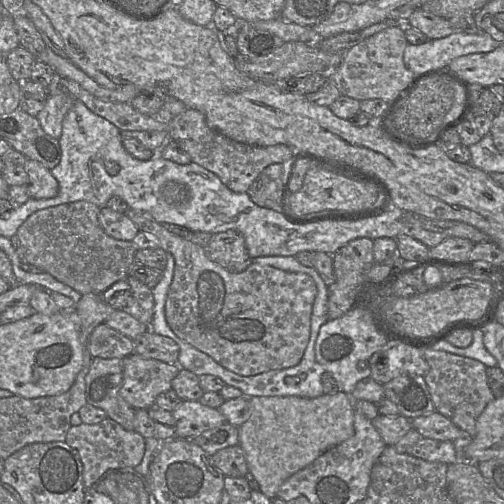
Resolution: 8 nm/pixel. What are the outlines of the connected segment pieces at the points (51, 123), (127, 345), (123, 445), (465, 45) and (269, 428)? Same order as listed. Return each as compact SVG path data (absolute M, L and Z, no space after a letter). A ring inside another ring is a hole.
M69 94L49 95L45 106L36 116L44 132L56 139L62 135L62 122L75 99Z
M105 323L99 324L92 331L88 348L93 358L124 359L134 354L133 340Z
M108 417L98 424L82 423L72 426L65 442L79 453L86 489L90 488L108 470L137 467L142 462L145 453L145 438L142 435L136 431L125 430Z
M475 26L467 30L456 30L443 38L429 39L423 44L408 44L403 60L413 73L423 74L447 67L452 60L461 56L492 52L499 45L489 34Z
M343 391L323 394L316 398L299 396L270 396L249 398L249 417L239 427L238 446L244 451L248 471L269 499L277 497L281 485L293 474L314 462L321 454L354 435L354 404Z

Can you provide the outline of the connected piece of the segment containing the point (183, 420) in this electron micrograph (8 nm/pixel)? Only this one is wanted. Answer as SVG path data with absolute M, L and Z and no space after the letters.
M182 401L171 413L176 421L175 436L184 440L192 440L226 422L219 409L207 407L199 401Z

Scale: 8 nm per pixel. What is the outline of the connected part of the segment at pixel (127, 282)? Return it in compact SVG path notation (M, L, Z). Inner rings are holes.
M128 275L105 290L102 300L116 311L127 312L141 323L151 328L154 314L152 289L135 277Z

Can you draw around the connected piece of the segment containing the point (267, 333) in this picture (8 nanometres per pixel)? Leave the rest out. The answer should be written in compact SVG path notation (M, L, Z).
M129 207L125 211L125 215L136 224L139 231L154 235L159 241L159 247L164 251L171 253L175 259L173 280L169 287L165 302L165 317L171 330L182 341L204 352L227 370L230 370L231 372L241 376L253 376L270 370L291 368L300 363L309 343L312 309L318 293L317 285L311 276L301 272L287 272L272 266L259 265L254 263L249 265L245 270L241 272L232 273L219 266L217 263L213 262L208 257L205 249L202 246L190 241L189 239L177 236L168 231L161 223L157 222L149 212Z

